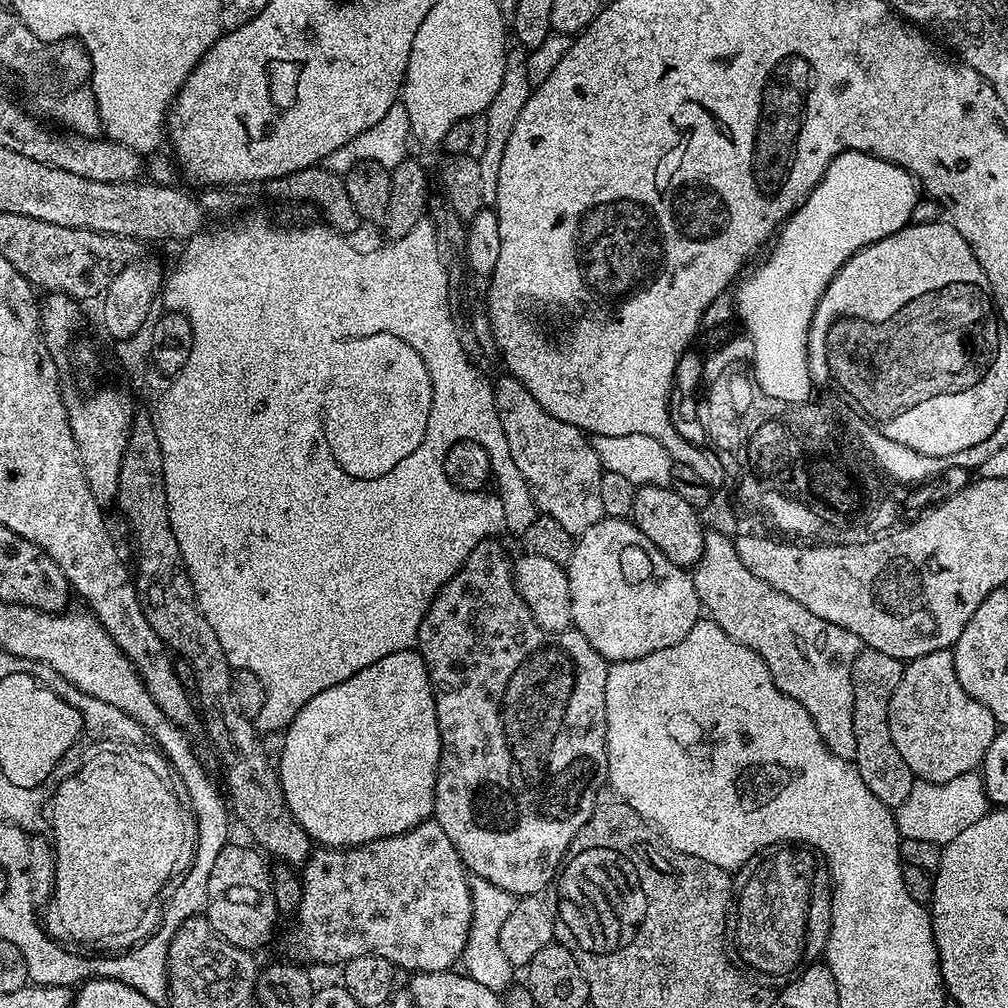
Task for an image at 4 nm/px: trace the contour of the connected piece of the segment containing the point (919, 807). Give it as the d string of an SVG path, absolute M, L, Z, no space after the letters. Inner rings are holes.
M975 771L958 774L958 778L950 778L950 782L941 784L925 780L913 783L910 794L895 809L894 815L903 839L943 846L958 838L966 826L974 826L989 808L990 801L984 794L984 777Z

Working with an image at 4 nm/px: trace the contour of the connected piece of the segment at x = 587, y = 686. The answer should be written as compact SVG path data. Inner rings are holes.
M496 538L478 542L474 550L466 558L466 562L456 571L454 578L446 582L432 603L428 605L422 618L422 626L418 630L416 644L420 657L428 671L432 683L432 693L438 714L438 734L440 735L440 761L436 771L436 802L434 818L446 830L446 838L454 842L454 850L462 858L464 867L473 877L494 882L511 896L523 898L543 893L543 888L553 883L560 864L564 861L566 850L576 831L590 818L593 808L598 803L596 795L600 787L605 787L608 778L608 739L606 738L606 678L610 667L581 632L547 632L530 614L526 602L516 589L516 581L512 578L513 561L508 560L504 548Z

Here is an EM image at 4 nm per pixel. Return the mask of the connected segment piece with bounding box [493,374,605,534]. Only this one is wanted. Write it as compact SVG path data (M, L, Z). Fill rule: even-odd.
M510 374L495 378L493 387L498 419L506 434L511 457L521 470L539 511L554 518L566 531L579 534L605 519L602 510L604 472L594 454L592 441L579 428L570 426L540 407L539 402Z

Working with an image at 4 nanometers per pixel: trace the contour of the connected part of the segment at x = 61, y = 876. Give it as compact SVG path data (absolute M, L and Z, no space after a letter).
M108 746L96 750L92 757L73 774L69 780L55 785L50 801L50 828L52 824L52 840L56 843L56 894L54 904L70 906L76 904L76 932L74 934L74 959L84 961L121 960L129 952L137 949L144 940L155 932L160 925L160 913L164 911L164 901L169 892L183 880L192 864L192 856L196 852L196 818L192 815L192 805L180 787L179 779L172 771L172 765L164 759L159 751L145 746Z

